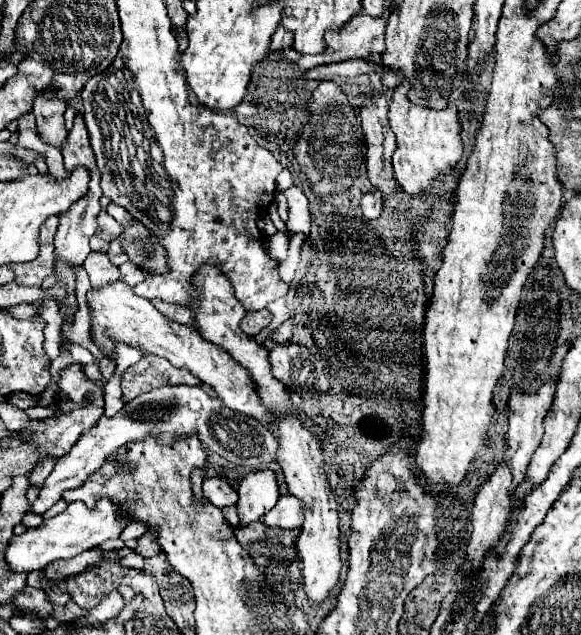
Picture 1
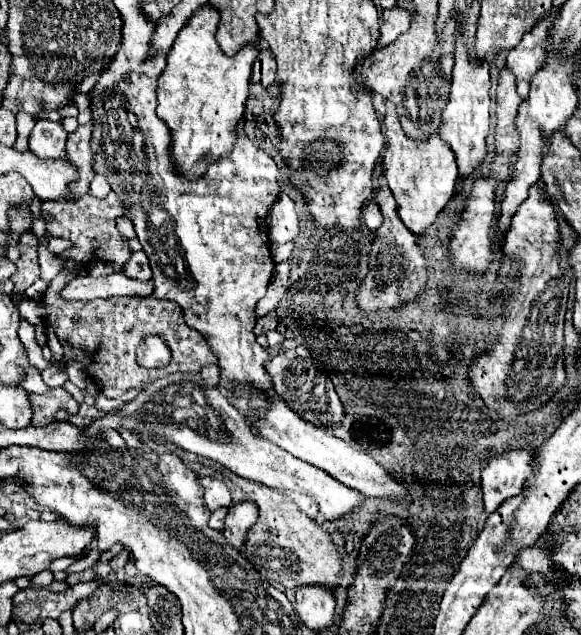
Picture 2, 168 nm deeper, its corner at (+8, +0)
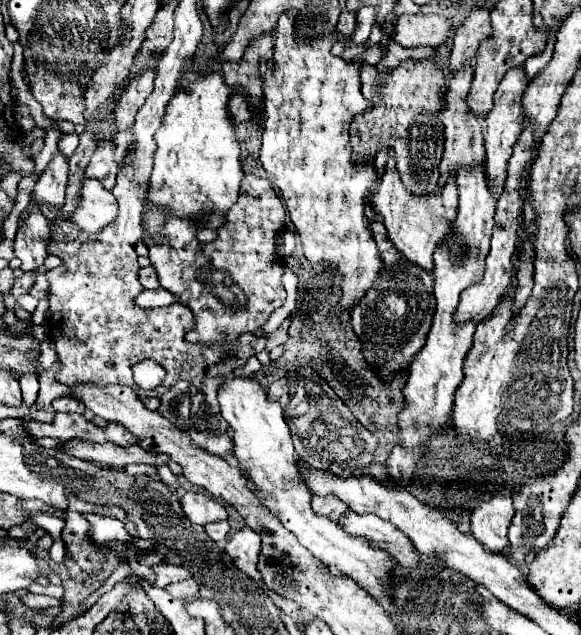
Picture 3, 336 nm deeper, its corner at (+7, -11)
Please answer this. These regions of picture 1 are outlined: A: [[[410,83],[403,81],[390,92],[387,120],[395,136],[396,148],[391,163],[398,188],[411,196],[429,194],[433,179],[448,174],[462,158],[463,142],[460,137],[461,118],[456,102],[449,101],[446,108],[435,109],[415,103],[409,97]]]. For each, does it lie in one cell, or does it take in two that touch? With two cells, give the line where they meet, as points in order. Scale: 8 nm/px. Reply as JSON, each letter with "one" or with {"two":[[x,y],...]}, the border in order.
{"A":"one"}

